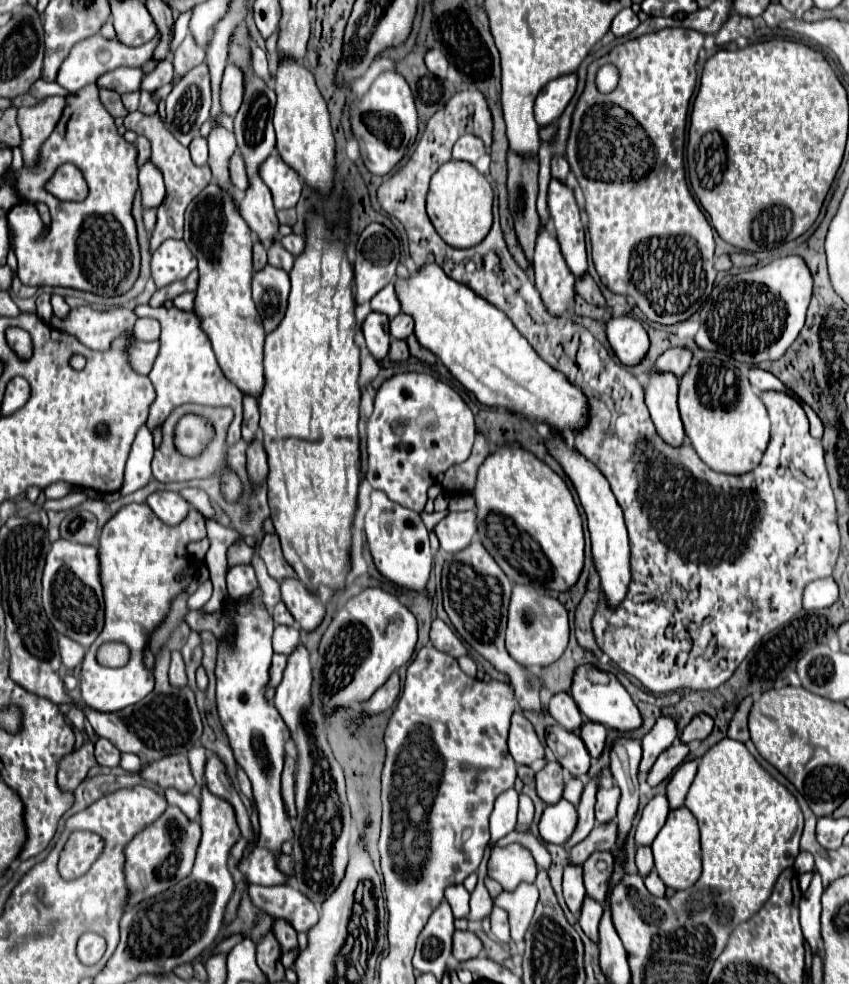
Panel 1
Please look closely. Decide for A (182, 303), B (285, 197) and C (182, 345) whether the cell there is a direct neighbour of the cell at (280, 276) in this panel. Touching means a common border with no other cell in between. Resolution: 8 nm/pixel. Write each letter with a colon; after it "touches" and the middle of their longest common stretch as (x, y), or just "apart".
A: apart
B: apart
C: apart

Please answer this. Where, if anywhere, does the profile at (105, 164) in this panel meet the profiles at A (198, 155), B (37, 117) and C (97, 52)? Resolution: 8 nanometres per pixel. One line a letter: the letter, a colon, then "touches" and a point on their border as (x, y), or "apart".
A: apart
B: touches (39, 152)
C: touches (83, 87)

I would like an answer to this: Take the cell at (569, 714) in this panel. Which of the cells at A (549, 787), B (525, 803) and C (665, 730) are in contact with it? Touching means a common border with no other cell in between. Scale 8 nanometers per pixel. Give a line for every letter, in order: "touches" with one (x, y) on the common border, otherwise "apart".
A: apart
B: apart
C: apart

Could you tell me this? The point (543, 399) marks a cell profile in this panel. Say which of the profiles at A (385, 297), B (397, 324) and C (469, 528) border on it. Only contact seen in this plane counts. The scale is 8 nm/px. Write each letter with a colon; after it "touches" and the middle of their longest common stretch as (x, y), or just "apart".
A: touches (396, 297)
B: touches (412, 320)
C: apart

